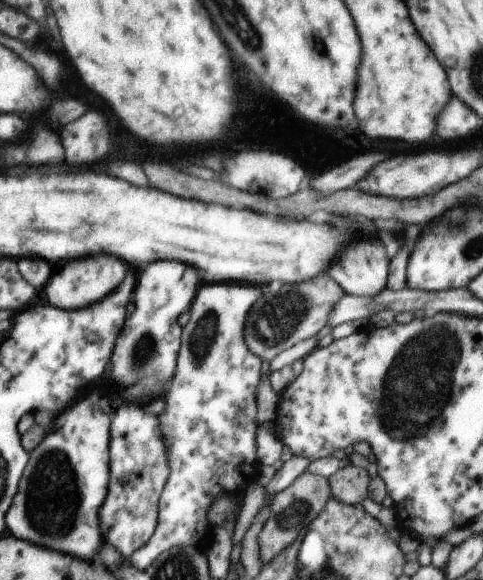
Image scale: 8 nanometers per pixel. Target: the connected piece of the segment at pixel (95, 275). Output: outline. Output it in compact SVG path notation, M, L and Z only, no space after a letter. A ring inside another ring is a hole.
M95 254L83 260L73 260L63 268L63 272L57 272L49 280L45 288L46 298L49 298L53 306L59 306L65 310L91 306L109 296L125 280L125 276L127 276L127 264L111 254Z

